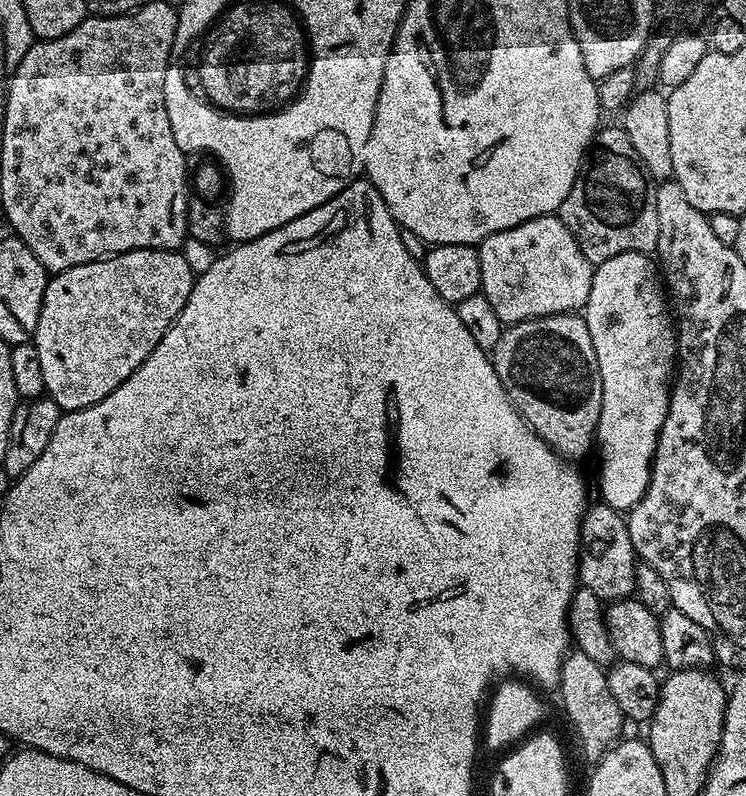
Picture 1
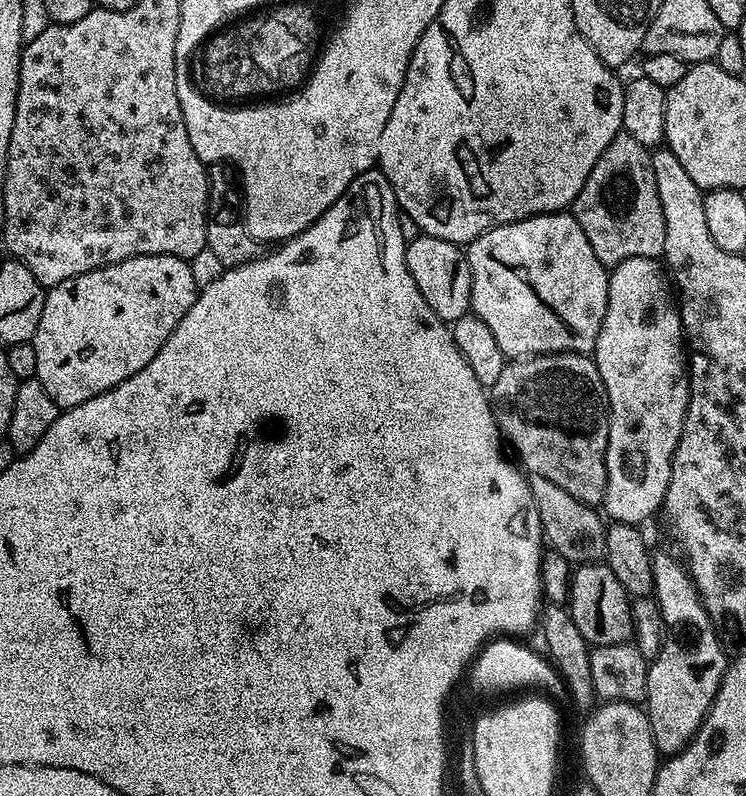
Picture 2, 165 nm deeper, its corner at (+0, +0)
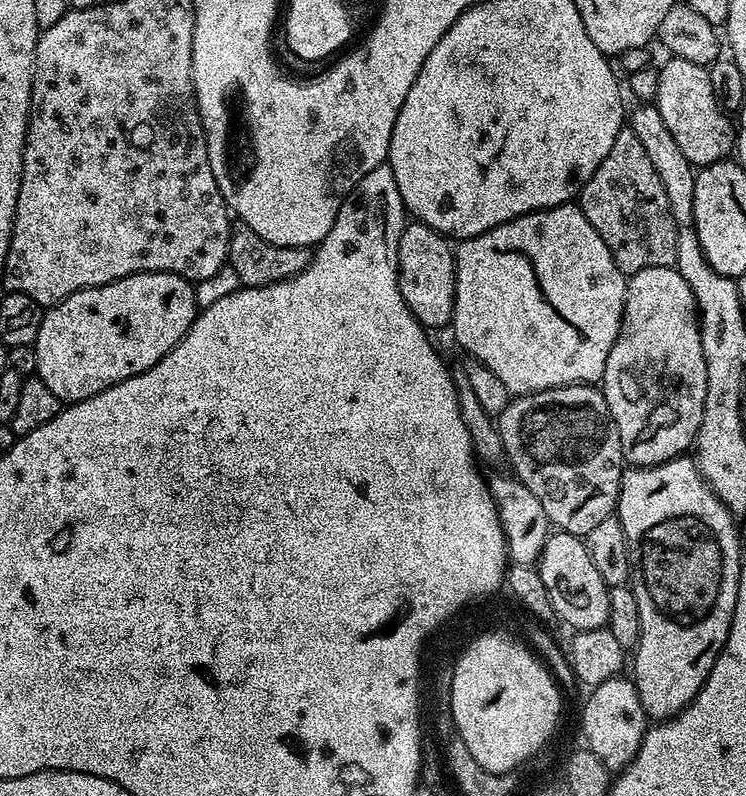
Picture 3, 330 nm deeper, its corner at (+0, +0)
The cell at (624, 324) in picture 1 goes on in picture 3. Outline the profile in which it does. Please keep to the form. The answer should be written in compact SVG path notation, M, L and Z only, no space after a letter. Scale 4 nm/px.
M650 266L646 270L638 270L627 277L628 289L626 290L626 302L624 303L624 317L620 323L620 333L610 346L610 358L606 358L606 370L602 381L602 391L606 398L606 406L616 423L618 438L622 442L622 454L629 465L638 468L653 468L676 456L683 456L695 445L698 426L702 422L702 410L706 402L706 358L702 354L702 338L700 337L700 318L696 310L696 299L692 288L686 286L686 278L675 266Z

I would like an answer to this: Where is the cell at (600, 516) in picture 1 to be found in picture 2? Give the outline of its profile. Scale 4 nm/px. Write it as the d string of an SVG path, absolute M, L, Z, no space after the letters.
M529 475L527 481L536 503L547 547L562 554L562 558L566 558L573 566L599 561L604 554L605 517L593 505L578 502L578 498L566 494L562 486L554 486L550 478Z

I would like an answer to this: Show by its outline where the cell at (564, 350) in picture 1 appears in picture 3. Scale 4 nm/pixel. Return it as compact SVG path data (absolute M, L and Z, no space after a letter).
M567 384L530 396L512 396L498 414L498 427L511 471L542 502L549 525L583 538L602 518L615 513L626 461L599 387Z

